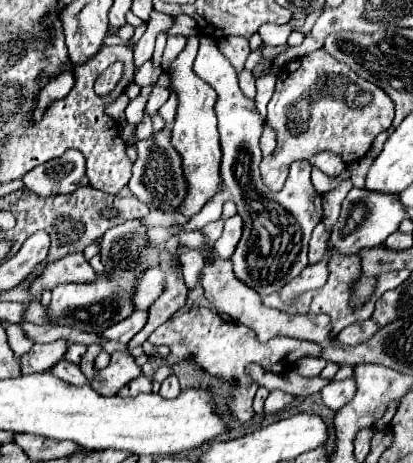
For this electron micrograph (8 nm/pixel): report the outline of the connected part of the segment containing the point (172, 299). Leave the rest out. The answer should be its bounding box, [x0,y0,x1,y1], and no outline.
[129,260,189,348]

